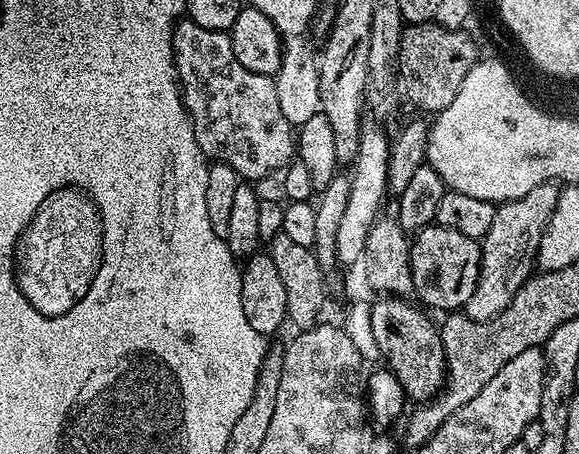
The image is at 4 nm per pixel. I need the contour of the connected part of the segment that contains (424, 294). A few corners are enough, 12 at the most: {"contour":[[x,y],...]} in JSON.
{"contour":[[437,226],[413,237],[413,295],[465,309],[482,269],[479,241]]}

